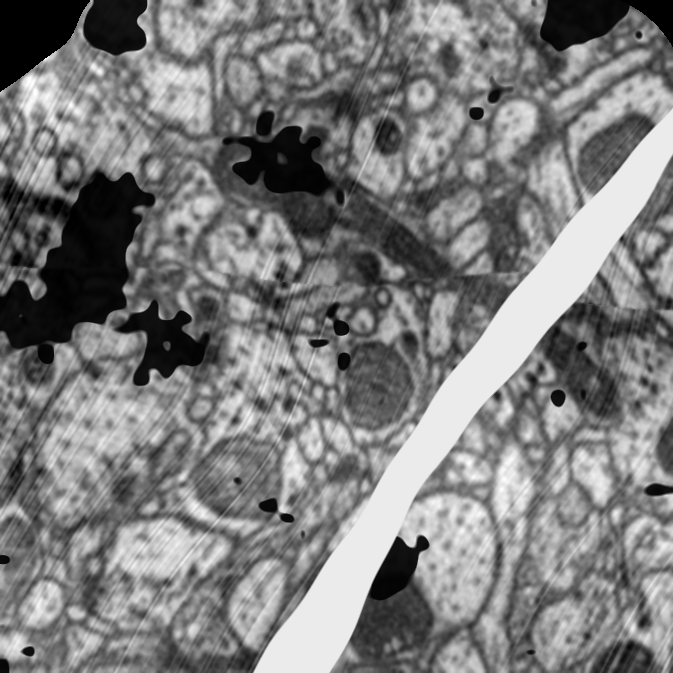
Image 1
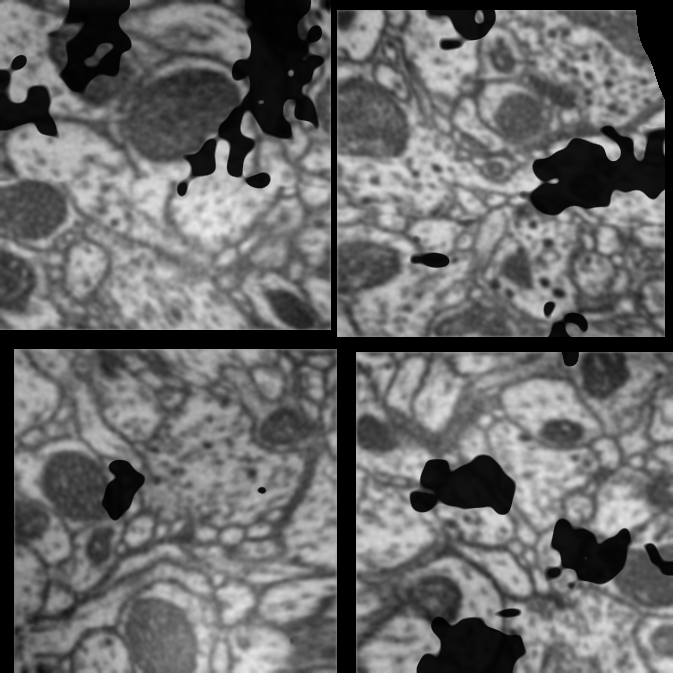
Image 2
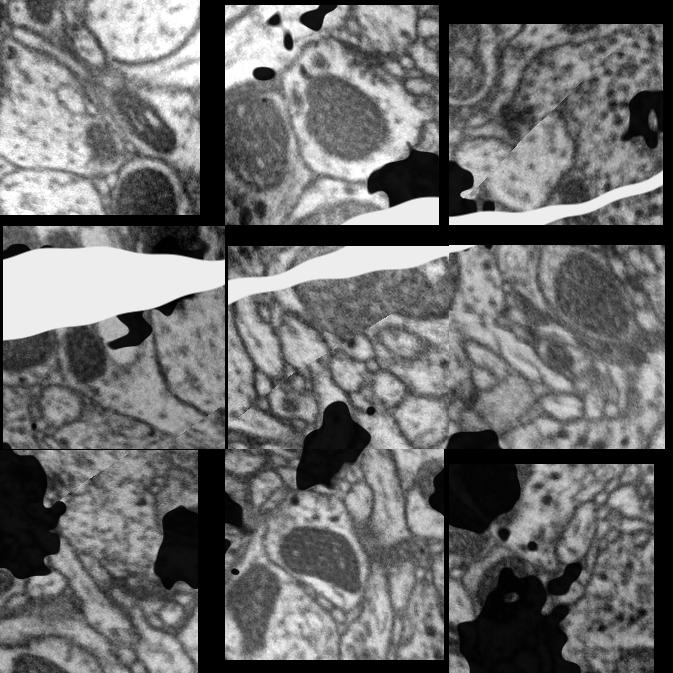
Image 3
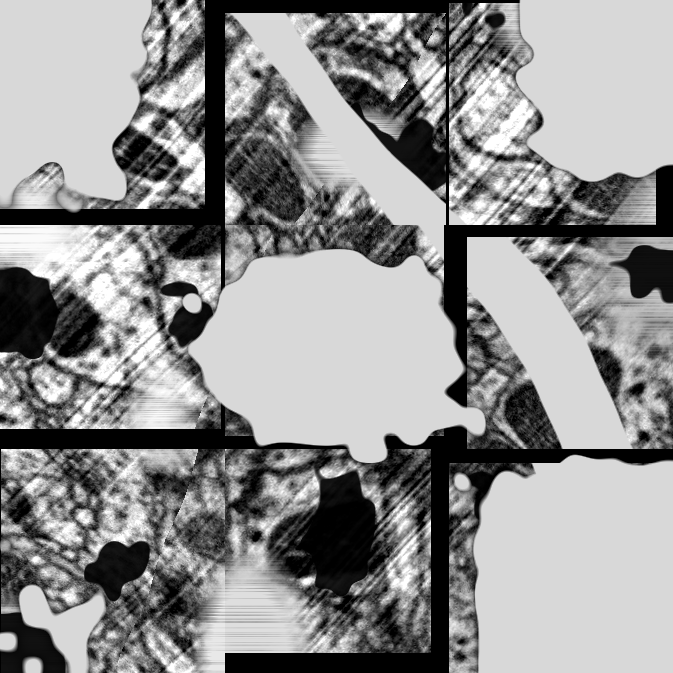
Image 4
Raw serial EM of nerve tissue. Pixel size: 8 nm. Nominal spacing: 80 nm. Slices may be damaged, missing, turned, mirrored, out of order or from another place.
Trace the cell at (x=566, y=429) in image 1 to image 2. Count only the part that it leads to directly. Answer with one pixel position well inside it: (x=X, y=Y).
(x=314, y=383)

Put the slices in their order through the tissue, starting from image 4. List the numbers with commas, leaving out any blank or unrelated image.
4, 3, 2, 1

